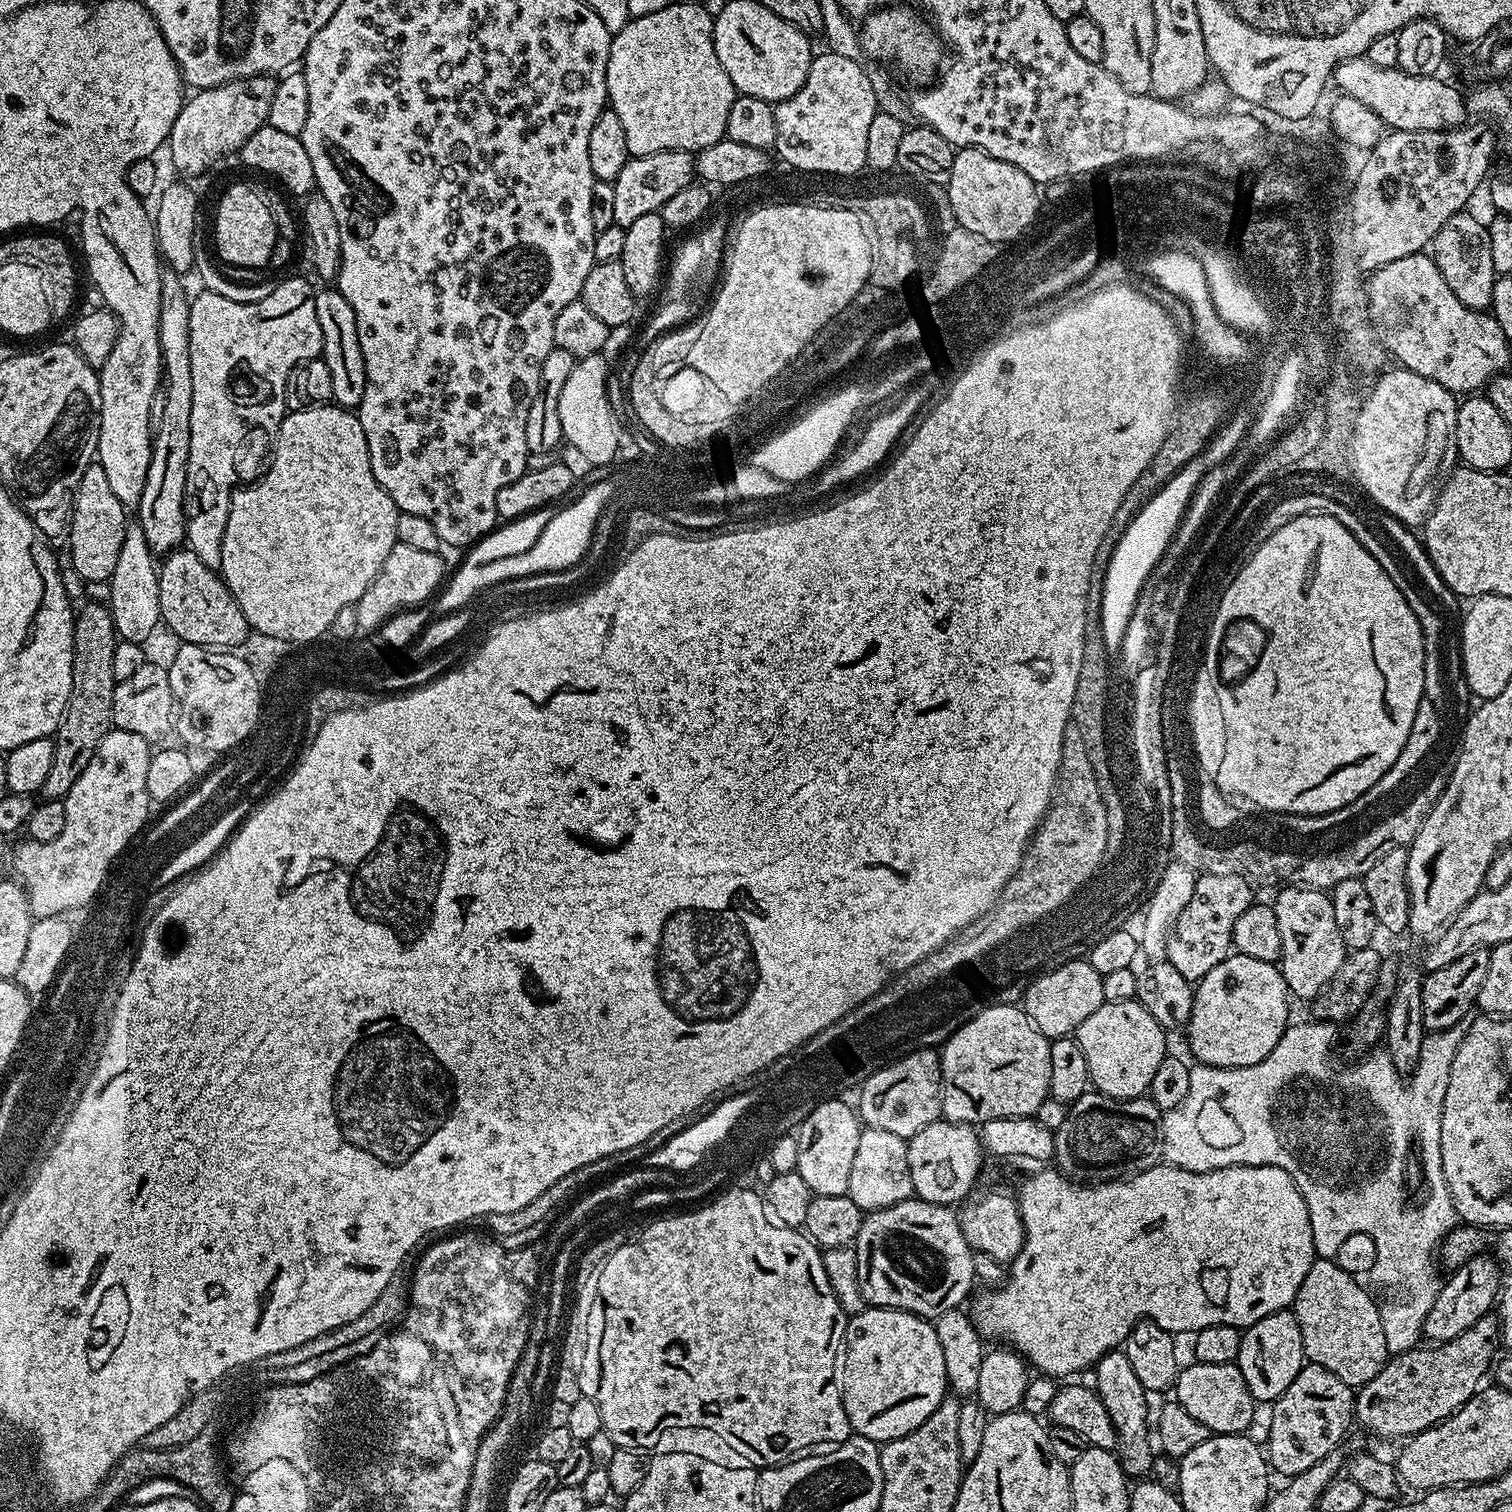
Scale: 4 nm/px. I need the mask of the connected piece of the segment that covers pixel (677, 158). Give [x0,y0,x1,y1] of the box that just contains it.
[612,152,696,229]

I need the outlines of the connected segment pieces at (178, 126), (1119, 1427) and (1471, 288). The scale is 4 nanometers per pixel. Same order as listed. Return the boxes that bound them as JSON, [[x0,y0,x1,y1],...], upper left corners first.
[[166,75,276,177],[1094,1350,1154,1477],[1430,211,1498,310]]

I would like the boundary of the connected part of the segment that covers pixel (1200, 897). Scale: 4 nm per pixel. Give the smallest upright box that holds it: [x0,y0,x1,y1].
[1164,872,1254,982]

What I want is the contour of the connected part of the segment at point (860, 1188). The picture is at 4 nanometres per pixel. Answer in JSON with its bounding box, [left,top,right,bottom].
[846,1127,913,1214]

